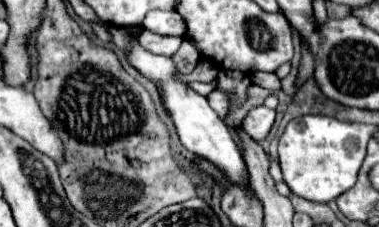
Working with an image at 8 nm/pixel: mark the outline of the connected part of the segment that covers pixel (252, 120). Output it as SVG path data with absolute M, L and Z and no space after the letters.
M260 105L260 107L254 107L250 109L250 113L244 117L242 121L242 129L256 141L262 141L266 139L266 135L270 133L272 129L272 123L274 123L274 111L268 109L266 105Z

